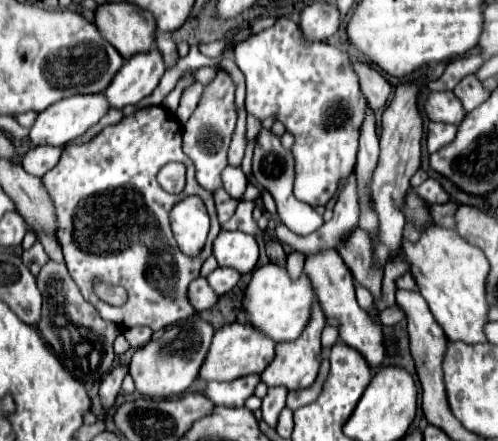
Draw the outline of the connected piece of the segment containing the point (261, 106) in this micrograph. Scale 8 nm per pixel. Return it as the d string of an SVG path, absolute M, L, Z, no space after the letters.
M280 17L276 25L240 41L234 49L236 65L246 77L246 109L256 119L274 117L280 121L288 133L294 135L292 155L296 161L296 183L294 195L312 205L326 205L338 191L340 181L346 181L356 165L358 139L362 121L366 117L368 101L360 91L358 75L352 69L348 53L330 43L306 43L302 31L292 19Z

